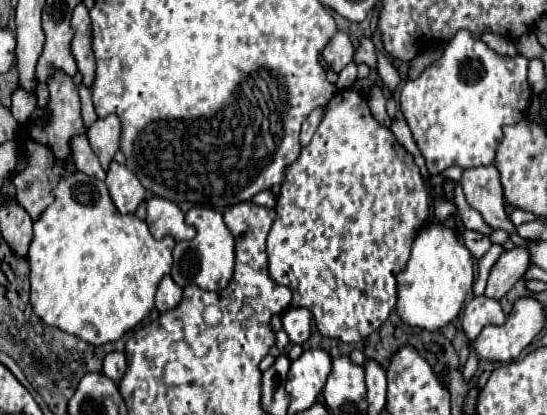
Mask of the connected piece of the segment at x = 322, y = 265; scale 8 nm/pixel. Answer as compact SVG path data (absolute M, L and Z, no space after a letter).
M338 90L336 96L328 102L324 120L320 122L312 142L302 148L296 162L286 166L286 180L282 184L278 202L276 202L276 220L268 234L268 260L270 260L270 276L292 290L292 306L304 306L312 312L316 320L316 328L322 336L338 338L342 342L358 342L366 336L370 336L374 330L380 328L380 324L390 316L390 312L396 306L398 300L398 288L396 288L396 276L406 268L406 260L410 258L410 246L414 242L416 230L424 220L428 218L428 196L424 188L424 180L420 176L420 168L414 164L412 154L398 144L396 136L390 132L390 128L380 126L368 108L368 102L362 94L356 90Z

